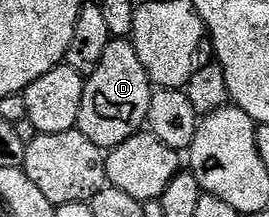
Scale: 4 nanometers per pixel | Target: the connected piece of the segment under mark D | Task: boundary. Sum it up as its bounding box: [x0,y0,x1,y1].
[76,39,153,150]

